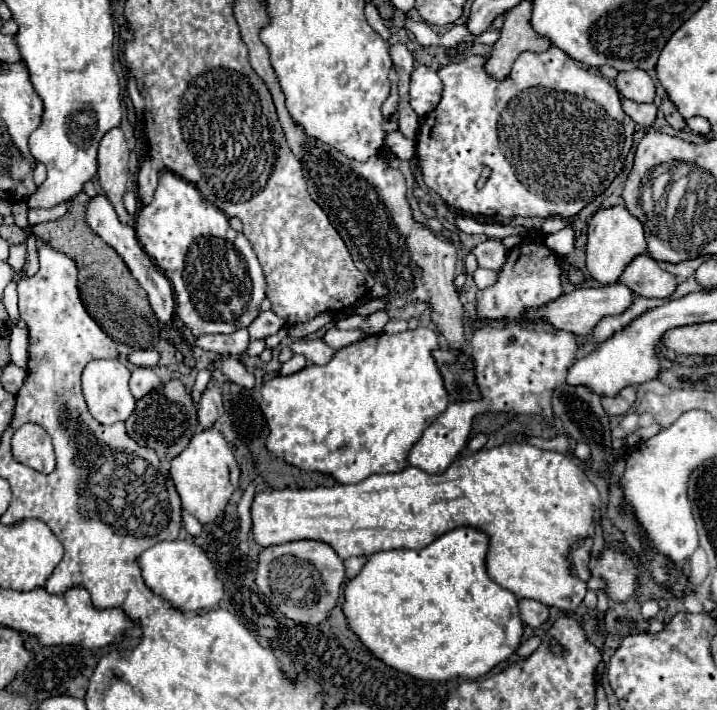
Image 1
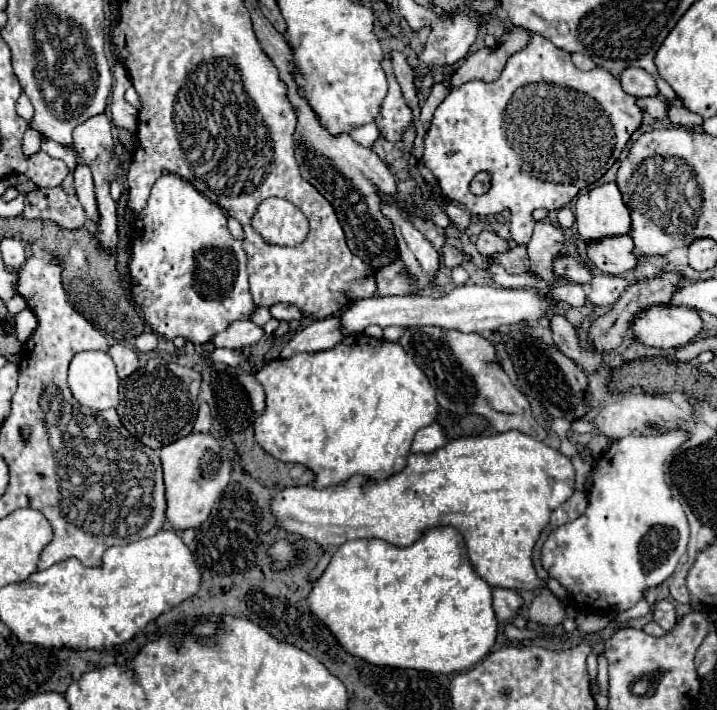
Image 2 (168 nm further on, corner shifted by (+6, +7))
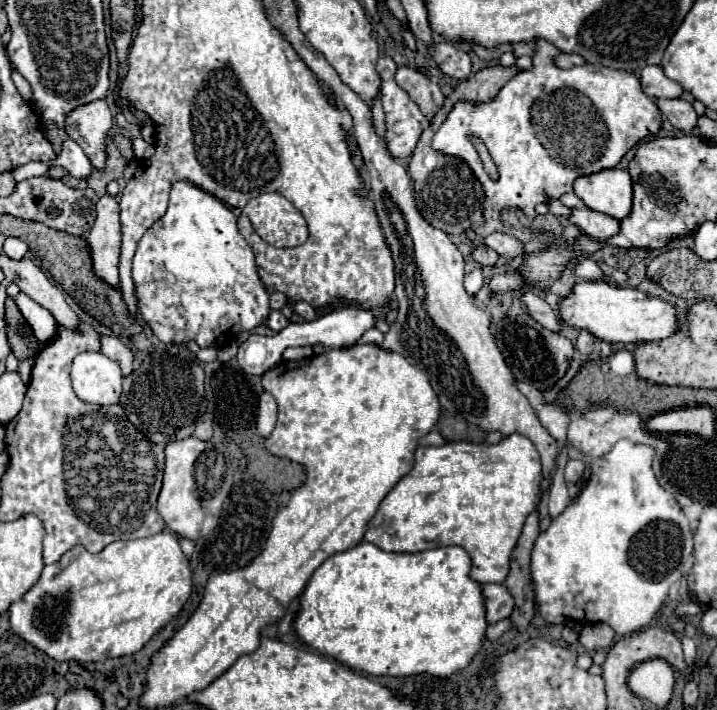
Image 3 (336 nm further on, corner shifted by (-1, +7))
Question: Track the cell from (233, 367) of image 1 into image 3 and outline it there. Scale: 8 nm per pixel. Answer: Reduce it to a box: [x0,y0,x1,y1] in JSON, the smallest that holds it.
[256,392,276,438]

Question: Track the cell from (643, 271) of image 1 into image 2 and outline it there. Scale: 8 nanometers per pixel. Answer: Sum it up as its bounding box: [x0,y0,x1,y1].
[587,236,639,276]

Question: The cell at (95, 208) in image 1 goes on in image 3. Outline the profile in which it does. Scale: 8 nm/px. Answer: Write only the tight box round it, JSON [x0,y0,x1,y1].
[56,138,92,178]

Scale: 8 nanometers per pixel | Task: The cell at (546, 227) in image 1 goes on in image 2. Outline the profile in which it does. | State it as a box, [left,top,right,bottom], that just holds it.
[527,220,563,280]

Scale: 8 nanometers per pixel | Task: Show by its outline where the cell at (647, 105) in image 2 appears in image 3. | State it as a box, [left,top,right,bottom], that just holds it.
[656,100,698,132]

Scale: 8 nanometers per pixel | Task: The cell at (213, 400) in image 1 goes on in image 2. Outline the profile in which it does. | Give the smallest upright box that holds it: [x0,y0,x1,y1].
[195,402,211,432]

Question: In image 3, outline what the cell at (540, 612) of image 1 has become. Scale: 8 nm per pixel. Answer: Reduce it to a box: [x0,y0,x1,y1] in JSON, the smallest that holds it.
[482,584,514,624]

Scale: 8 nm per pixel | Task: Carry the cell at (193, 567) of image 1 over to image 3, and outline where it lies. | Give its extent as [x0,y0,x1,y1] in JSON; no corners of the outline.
[10,532,190,662]

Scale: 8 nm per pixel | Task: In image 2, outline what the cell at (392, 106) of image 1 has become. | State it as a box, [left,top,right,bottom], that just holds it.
[375,58,413,142]

